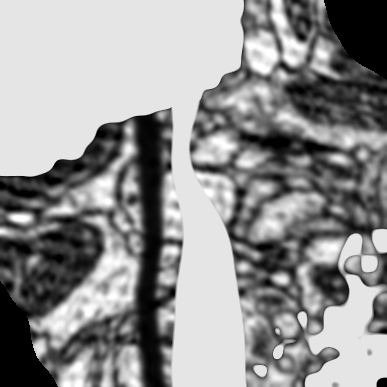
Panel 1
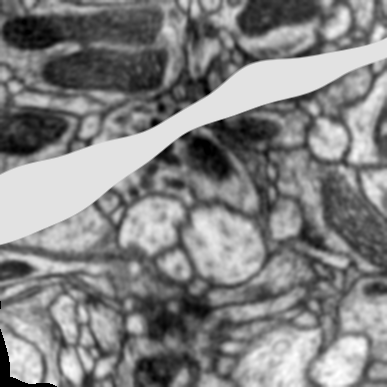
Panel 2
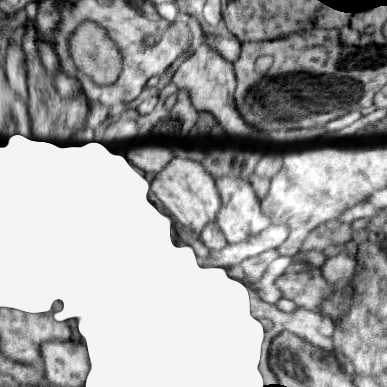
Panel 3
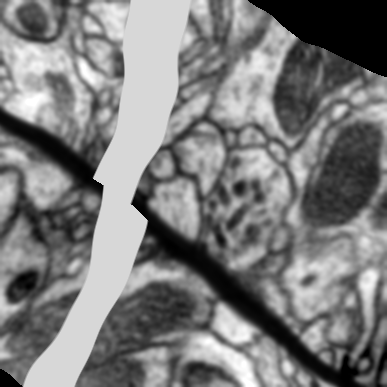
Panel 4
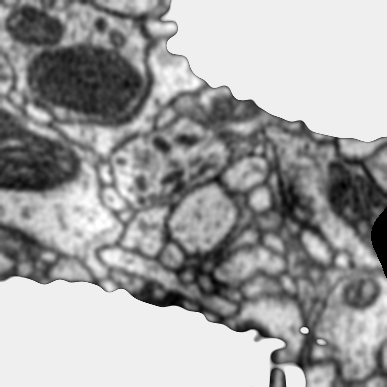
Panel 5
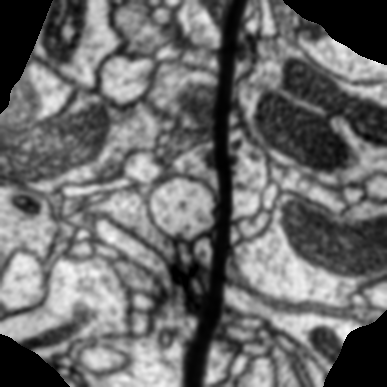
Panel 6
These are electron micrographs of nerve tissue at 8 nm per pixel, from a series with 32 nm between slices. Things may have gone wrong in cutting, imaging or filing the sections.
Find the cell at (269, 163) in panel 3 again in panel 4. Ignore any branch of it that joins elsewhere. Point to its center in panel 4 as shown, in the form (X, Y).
(247, 136)

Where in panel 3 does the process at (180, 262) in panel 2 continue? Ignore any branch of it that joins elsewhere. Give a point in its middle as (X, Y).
(213, 238)

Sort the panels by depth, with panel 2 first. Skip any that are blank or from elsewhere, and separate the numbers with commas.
2, 6, 4, 1, 5, 3

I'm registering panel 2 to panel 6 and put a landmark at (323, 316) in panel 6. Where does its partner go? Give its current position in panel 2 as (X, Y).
(21, 254)

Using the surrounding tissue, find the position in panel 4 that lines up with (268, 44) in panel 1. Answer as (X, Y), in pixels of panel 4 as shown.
(235, 331)

